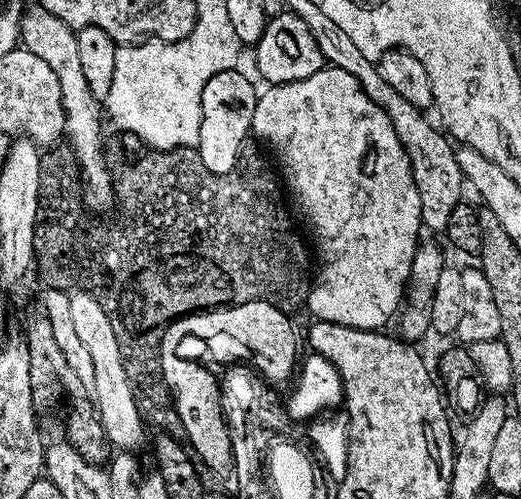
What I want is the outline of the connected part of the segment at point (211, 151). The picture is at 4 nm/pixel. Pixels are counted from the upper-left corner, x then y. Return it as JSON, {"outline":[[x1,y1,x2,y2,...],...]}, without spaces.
{"outline":[[240,70,213,74,209,82,205,82,205,90,201,94,201,134,198,149,201,162,213,174,225,174,233,170,239,153,244,151,243,139,251,132,253,110,257,99,257,88,251,85,251,80]]}

